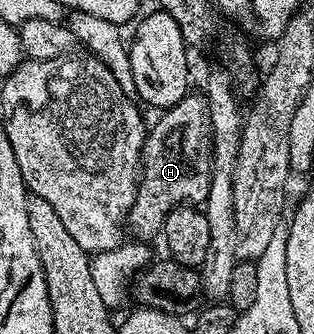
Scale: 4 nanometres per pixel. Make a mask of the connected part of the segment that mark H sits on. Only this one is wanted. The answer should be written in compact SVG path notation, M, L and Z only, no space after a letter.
M187 94L173 108L160 113L161 121L148 129L145 148L141 152L141 175L137 185L137 201L131 206L127 221L128 231L133 231L138 241L152 241L152 236L162 235L167 214L185 205L204 205L209 192L210 173L213 171L213 146L210 140L209 106L204 95Z

